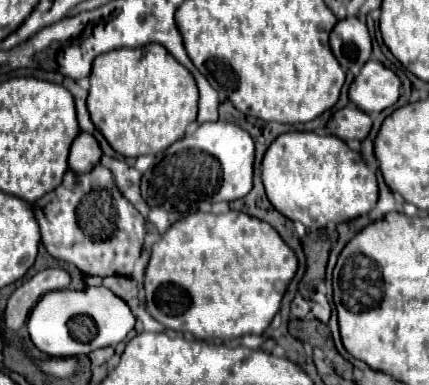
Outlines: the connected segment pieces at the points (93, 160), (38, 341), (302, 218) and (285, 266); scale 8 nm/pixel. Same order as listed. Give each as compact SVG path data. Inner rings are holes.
M80 132L70 148L68 166L70 170L84 174L84 172L90 172L100 162L100 158L102 158L102 148L98 140L88 132Z
M104 286L84 290L56 290L46 294L28 318L28 332L36 348L48 356L80 356L96 348L120 344L134 328L136 318L128 304Z
M314 132L280 134L262 160L262 182L272 206L286 218L302 222L308 230L322 230L328 222L350 222L362 214L368 214L378 202L376 174L366 166L362 154L352 150L338 136L320 136Z
M196 212L178 222L174 222L168 232L152 246L152 258L146 268L146 306L150 314L168 328L178 332L188 332L196 338L242 338L244 334L262 334L272 318L280 310L280 302L296 276L298 258L292 248L280 238L280 234L256 216L244 212L226 212L226 214L204 214ZM228 270L238 270L234 278L228 278L228 284L220 288L220 274ZM268 280L288 280L288 284L262 284ZM226 296L236 296L242 308L228 308Z

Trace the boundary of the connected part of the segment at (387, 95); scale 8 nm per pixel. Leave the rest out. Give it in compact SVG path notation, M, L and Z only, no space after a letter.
M370 60L350 86L350 100L364 112L382 112L400 98L400 78L384 68L380 62Z

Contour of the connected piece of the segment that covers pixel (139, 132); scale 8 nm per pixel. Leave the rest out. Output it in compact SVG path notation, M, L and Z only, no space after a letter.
M162 44L120 48L100 54L90 72L88 112L110 146L124 158L166 150L196 122L198 88L194 76Z

